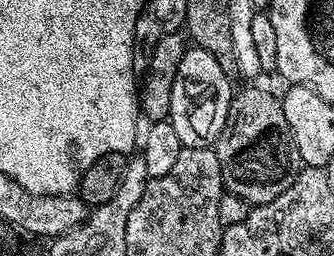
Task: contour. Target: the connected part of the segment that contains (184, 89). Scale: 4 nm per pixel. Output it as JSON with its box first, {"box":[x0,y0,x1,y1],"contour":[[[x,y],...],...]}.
{"box":[167,48,235,147],"contour":[[[196,48],[186,49],[183,60],[179,60],[179,72],[175,76],[175,84],[171,88],[171,108],[167,121],[173,125],[179,135],[182,147],[208,147],[216,143],[225,127],[229,115],[229,105],[235,97],[235,89],[230,75],[219,68],[219,60],[211,56],[211,52]]]}

